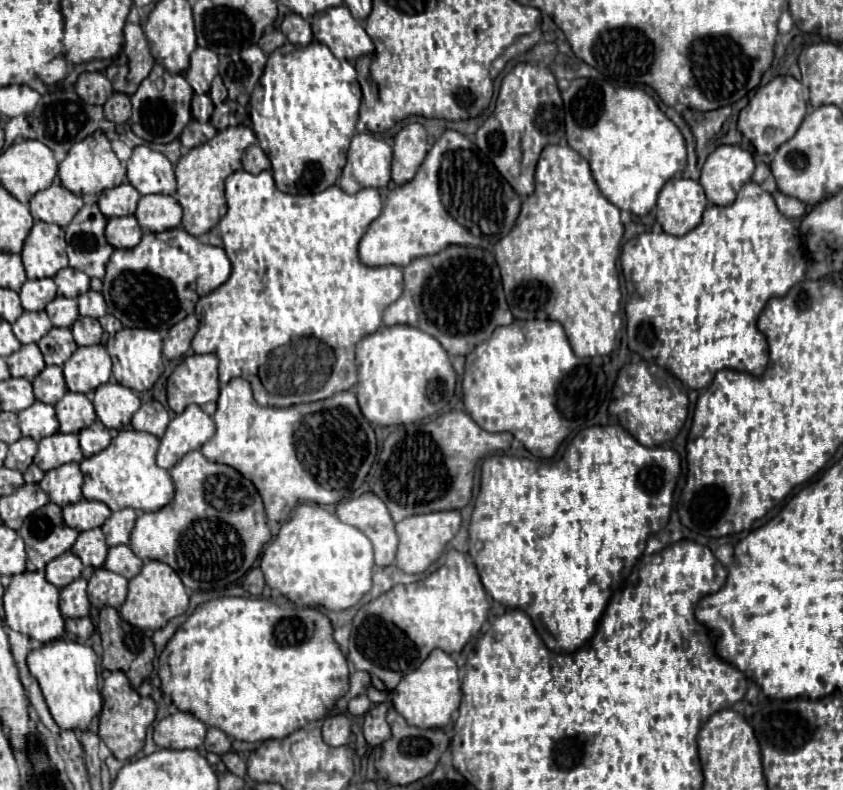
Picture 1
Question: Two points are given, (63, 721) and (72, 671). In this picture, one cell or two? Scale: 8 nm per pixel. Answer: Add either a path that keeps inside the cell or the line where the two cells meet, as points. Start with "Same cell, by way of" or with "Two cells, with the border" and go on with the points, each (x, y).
Same cell, by way of (65, 696)

